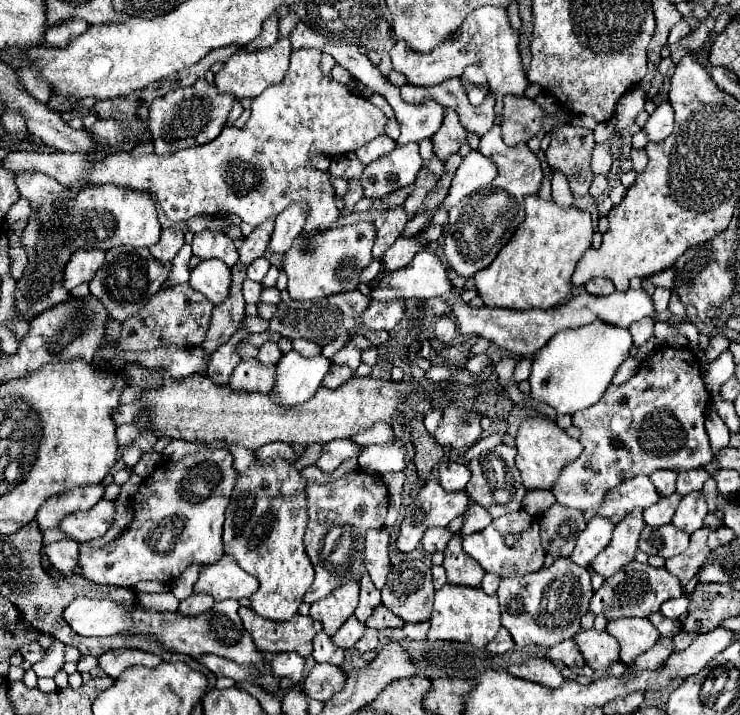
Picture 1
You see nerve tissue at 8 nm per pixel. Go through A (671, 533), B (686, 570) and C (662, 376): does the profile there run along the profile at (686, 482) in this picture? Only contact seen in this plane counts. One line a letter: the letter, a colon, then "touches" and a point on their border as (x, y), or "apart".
A: apart
B: apart
C: touches (690, 469)

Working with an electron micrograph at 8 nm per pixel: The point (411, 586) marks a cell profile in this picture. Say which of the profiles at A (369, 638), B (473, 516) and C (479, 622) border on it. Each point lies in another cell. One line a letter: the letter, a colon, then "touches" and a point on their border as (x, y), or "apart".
A: apart
B: apart
C: touches (432, 605)

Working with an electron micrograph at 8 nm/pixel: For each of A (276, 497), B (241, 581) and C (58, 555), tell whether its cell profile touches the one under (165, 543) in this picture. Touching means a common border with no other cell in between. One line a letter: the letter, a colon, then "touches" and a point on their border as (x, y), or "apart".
A: touches (225, 512)
B: touches (214, 562)
C: touches (79, 555)

